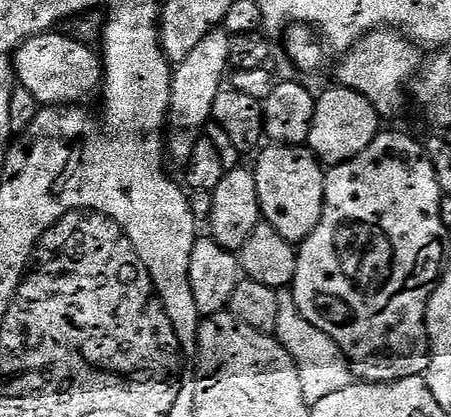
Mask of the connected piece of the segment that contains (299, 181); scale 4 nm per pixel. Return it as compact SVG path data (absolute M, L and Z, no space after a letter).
M272 142L267 146L259 149L260 157L254 163L260 215L282 238L303 242L322 214L325 169L307 146L293 146L288 142Z

